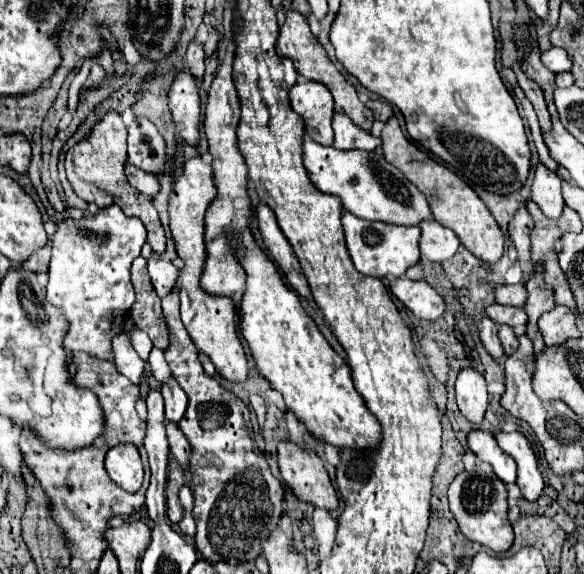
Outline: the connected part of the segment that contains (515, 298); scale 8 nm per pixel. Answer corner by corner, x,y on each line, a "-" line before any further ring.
522,283
518,285
500,285
496,287
496,303
500,305
514,305
522,307
526,303
526,287

